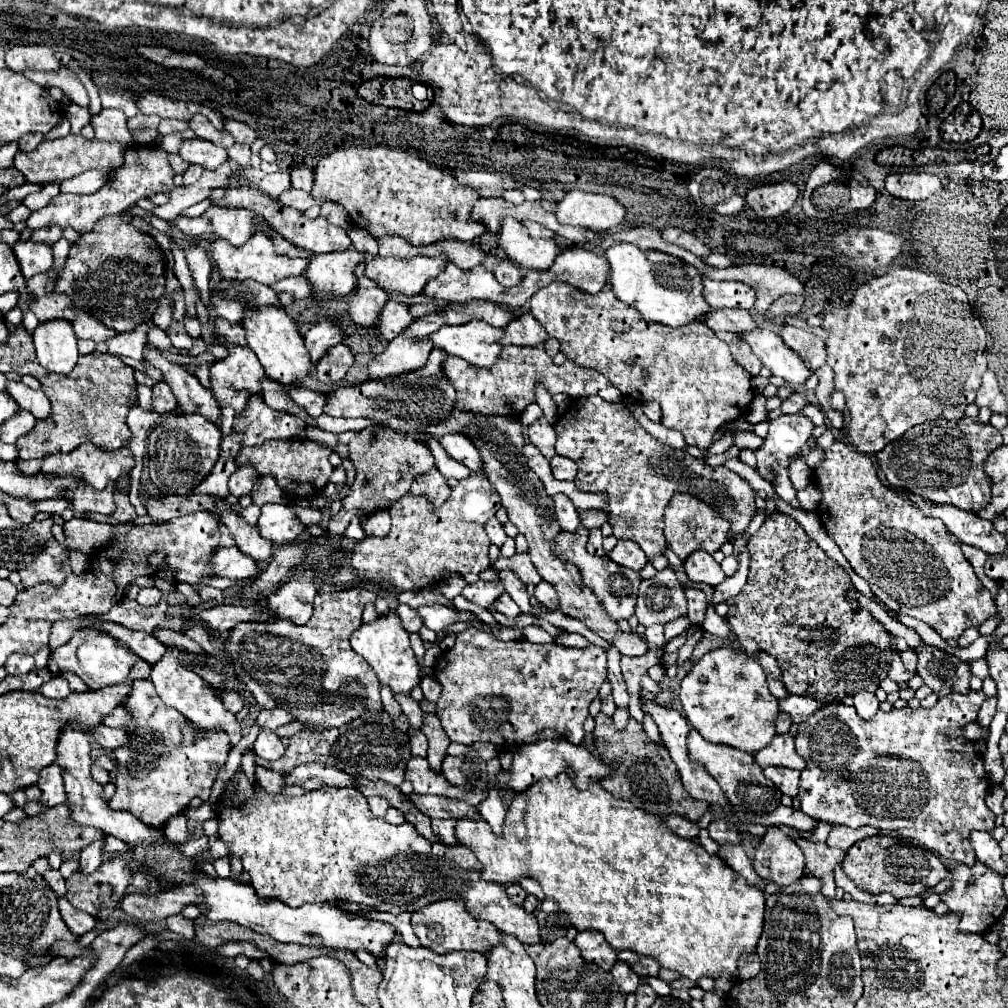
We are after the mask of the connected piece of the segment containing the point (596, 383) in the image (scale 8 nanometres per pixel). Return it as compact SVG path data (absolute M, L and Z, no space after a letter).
M506 346L502 350L500 360L492 368L480 368L468 364L462 358L448 356L444 362L444 372L450 378L456 394L458 394L458 410L480 412L480 414L500 414L500 416L518 416L528 404L534 402L534 384L542 382L550 394L564 392L572 398L580 396L600 396L606 402L616 402L622 394L596 370L582 368L574 362L566 362L556 366L552 358L546 354L544 346Z

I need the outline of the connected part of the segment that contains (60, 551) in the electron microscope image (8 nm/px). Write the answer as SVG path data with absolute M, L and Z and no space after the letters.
M54 540L48 542L40 552L40 556L28 568L22 568L18 574L22 578L24 588L30 588L36 582L62 584L72 574L72 568L66 550Z

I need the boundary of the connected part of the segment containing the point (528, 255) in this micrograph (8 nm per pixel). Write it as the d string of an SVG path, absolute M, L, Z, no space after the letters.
M502 218L500 232L498 232L498 246L522 268L550 268L560 248L556 240L534 240L528 236L524 224L516 222L514 218Z

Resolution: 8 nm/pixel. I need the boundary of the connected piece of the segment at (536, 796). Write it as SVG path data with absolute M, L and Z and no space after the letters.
M568 774L540 780L508 806L502 833L503 837L496 836L484 818L456 822L456 838L476 854L484 880L502 886L518 882L520 876L538 880L544 894L554 898L560 910L568 914L572 926L602 932L614 950L632 950L654 958L662 968L674 970L692 982L702 976L718 978L722 972L736 976L740 956L756 954L766 910L764 890L748 884L720 856L708 854L692 840L674 836L662 826L662 818L614 798L600 784L590 784L584 792L578 792Z

